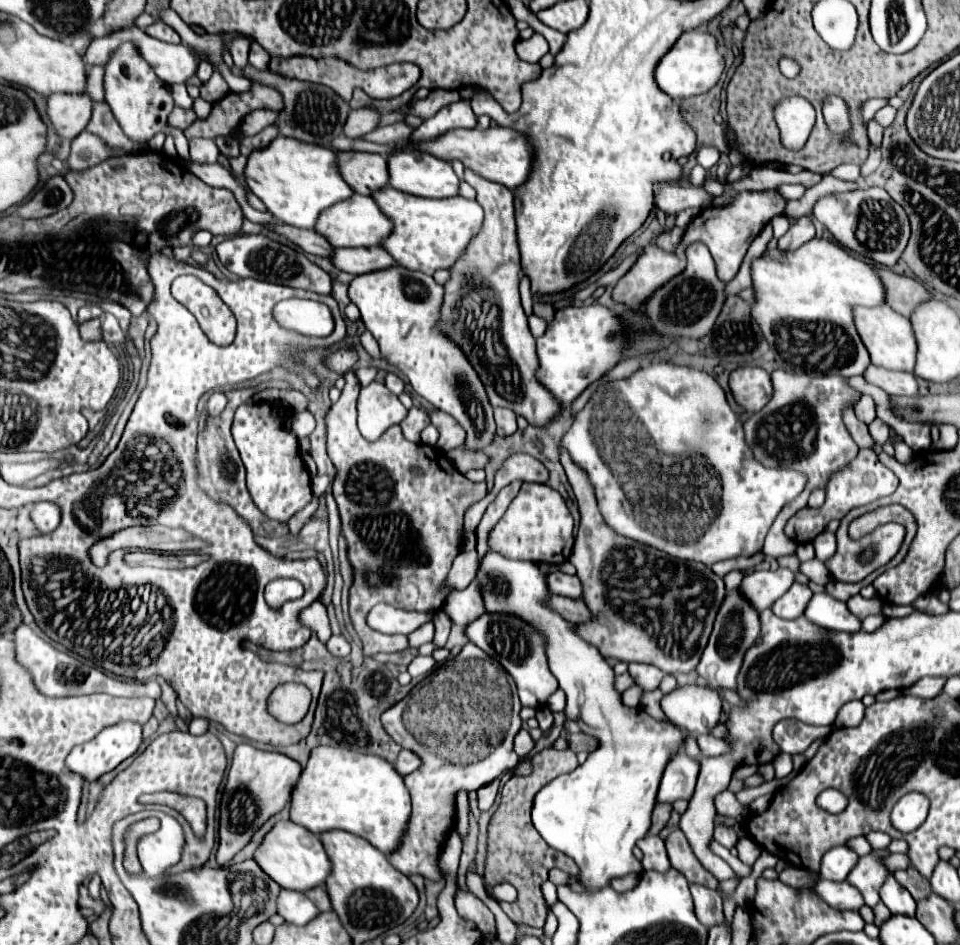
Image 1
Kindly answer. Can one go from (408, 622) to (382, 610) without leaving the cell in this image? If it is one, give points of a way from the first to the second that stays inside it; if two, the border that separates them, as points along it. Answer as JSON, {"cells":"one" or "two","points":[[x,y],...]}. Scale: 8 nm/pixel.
{"cells":"one","points":[[397,616]]}

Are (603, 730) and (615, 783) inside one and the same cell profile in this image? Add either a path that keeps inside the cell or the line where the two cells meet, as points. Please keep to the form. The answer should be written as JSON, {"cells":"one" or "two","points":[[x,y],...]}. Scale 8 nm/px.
{"cells":"one","points":[[610,757]]}

